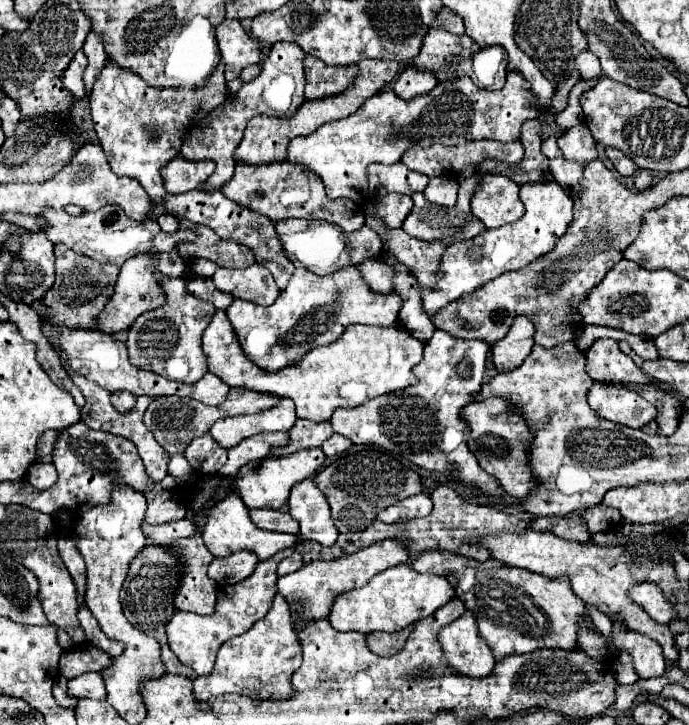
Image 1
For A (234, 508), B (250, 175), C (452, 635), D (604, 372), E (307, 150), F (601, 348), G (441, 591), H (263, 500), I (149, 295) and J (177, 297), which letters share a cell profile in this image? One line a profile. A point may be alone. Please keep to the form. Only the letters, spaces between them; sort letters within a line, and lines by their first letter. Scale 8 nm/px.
A
B
C
D F
E
G
H
I
J

